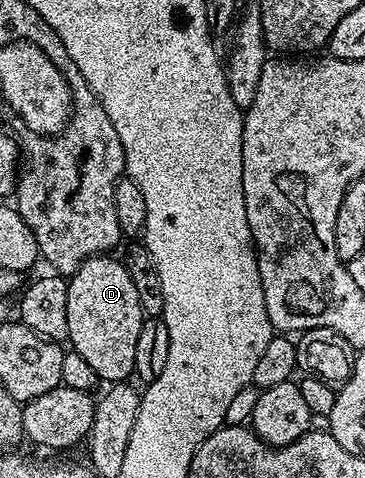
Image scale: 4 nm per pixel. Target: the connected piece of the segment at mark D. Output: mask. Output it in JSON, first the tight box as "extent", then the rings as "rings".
{"extent":[67,255,146,383],"rings":[[[112,255],[92,257],[67,278],[67,344],[94,367],[97,378],[104,383],[124,383],[135,374],[134,350],[138,348],[138,334],[146,320],[127,264],[114,258]]]}

